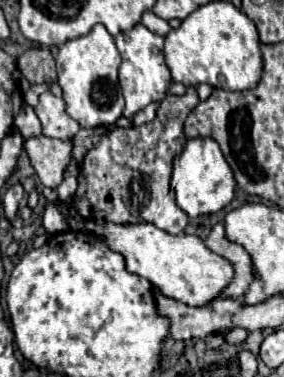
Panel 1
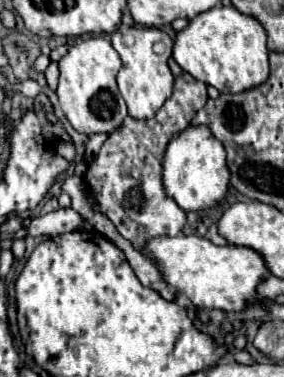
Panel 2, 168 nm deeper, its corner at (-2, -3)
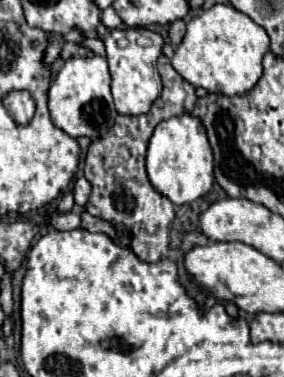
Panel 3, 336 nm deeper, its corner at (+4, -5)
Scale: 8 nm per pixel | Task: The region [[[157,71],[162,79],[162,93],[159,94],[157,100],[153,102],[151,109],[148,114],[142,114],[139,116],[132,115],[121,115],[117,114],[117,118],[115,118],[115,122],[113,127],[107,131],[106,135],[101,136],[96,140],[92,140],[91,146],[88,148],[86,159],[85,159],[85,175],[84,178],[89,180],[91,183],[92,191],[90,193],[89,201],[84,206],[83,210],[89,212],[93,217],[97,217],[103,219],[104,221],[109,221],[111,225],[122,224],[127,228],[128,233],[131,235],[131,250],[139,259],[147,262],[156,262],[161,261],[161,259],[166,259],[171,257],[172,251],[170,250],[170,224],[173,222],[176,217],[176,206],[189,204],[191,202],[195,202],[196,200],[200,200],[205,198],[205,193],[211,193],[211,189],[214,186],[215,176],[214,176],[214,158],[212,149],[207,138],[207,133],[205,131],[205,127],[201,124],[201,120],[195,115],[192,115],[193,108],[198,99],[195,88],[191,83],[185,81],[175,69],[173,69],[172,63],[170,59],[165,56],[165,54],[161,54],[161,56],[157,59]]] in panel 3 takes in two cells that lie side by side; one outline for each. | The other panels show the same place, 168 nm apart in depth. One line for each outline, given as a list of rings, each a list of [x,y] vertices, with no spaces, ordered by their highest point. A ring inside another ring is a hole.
[[[161,54],[157,59],[157,71],[162,79],[162,93],[159,94],[157,100],[153,102],[148,114],[139,116],[121,115],[117,114],[113,127],[107,131],[106,135],[101,136],[96,140],[92,140],[91,146],[88,148],[85,159],[85,175],[84,178],[91,183],[92,191],[90,193],[89,201],[84,206],[83,210],[89,212],[93,217],[109,221],[111,225],[122,224],[127,228],[131,235],[131,250],[139,259],[147,262],[161,261],[171,257],[170,250],[170,224],[176,217],[176,206],[171,203],[170,199],[157,192],[148,179],[146,171],[146,152],[149,146],[149,139],[153,134],[153,129],[160,121],[181,115],[183,113],[193,112],[193,108],[198,99],[195,88],[191,83],[185,81],[175,69],[173,69],[170,59]]]
[[[190,112],[160,121],[155,126],[155,129],[153,129],[153,134],[151,134],[149,139],[149,146],[146,152],[146,171],[154,189],[164,197],[167,197],[167,199],[170,199],[174,206],[195,202],[205,198],[201,195],[211,193],[211,189],[216,182],[214,176],[214,158],[205,127],[201,124],[201,120]]]

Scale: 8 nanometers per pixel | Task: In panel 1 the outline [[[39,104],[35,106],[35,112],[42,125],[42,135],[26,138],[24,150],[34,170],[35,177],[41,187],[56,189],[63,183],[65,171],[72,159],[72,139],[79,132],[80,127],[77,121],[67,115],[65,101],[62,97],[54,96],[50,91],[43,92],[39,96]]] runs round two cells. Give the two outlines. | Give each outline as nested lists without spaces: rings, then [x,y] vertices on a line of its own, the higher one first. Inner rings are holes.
[[[50,91],[39,96],[35,112],[42,125],[42,135],[63,141],[72,141],[80,127],[77,121],[67,115],[65,101]]]
[[[40,135],[26,138],[24,150],[41,187],[56,189],[63,183],[65,171],[72,159],[72,141],[63,141]]]

